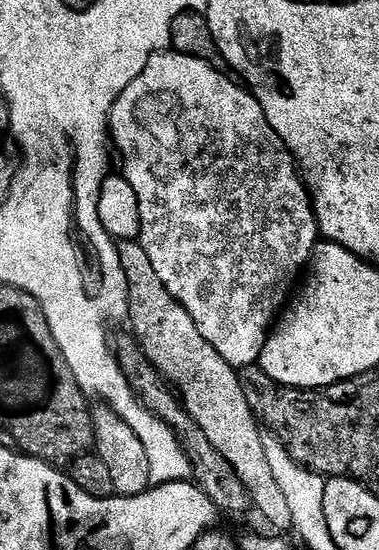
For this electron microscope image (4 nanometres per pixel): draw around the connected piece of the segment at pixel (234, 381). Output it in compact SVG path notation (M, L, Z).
M134 240L122 241L119 244L119 257L127 279L129 321L135 327L135 340L163 380L183 391L183 408L196 420L197 426L205 432L215 449L233 466L244 486L251 492L254 507L263 511L264 518L275 527L272 529L293 529L288 499L277 484L275 470L269 464L265 436L259 433L260 421L255 419L255 411L245 398L240 373L229 362L225 362L225 358L221 358L221 354L217 354L209 342L205 342L205 334L197 330L197 322L193 322L189 310L185 310L185 306L181 306L181 302L177 302L173 294L165 290L142 244Z

